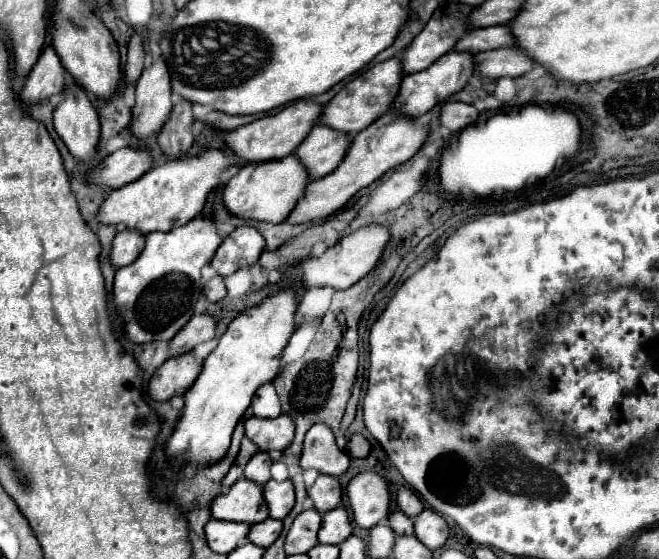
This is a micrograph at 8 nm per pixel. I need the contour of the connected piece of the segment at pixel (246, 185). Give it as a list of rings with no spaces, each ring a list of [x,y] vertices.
[[[287,155],[283,159],[277,159],[277,161],[247,163],[225,185],[223,203],[237,217],[269,221],[269,223],[281,223],[289,217],[293,207],[305,195],[305,185],[307,183],[309,183],[307,169],[297,159],[297,155]]]

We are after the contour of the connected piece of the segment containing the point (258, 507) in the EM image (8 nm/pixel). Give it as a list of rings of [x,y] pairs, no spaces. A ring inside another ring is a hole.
[[[245,477],[239,479],[229,493],[215,497],[211,513],[215,519],[221,521],[243,521],[243,523],[261,523],[269,517],[261,485]]]

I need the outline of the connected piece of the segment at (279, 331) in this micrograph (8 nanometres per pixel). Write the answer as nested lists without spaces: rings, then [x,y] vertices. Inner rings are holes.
[[[283,287],[259,305],[239,313],[229,323],[227,331],[219,337],[219,345],[205,359],[201,375],[185,393],[183,415],[165,445],[175,467],[183,461],[209,465],[225,455],[231,443],[231,433],[247,411],[251,397],[261,385],[273,381],[279,373],[283,349],[297,329],[295,313],[297,293],[291,287]]]

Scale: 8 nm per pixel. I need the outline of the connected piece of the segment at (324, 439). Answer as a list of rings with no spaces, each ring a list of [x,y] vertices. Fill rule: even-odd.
[[[315,423],[305,435],[301,467],[339,477],[349,467],[349,455],[335,445],[335,437],[329,427]]]

